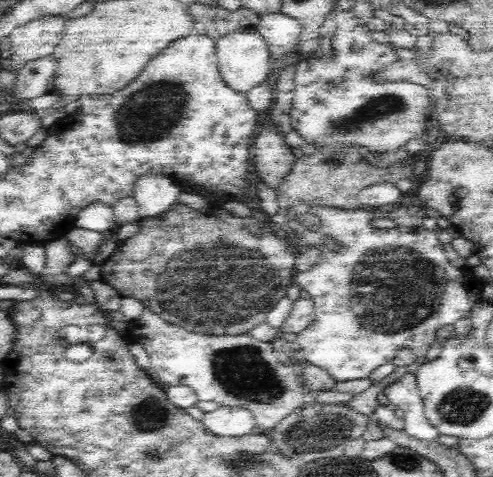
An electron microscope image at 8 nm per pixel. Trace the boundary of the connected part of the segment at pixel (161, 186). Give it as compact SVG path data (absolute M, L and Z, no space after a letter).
M158 173L140 175L132 197L137 202L139 220L153 219L167 213L178 203L181 189L172 178Z

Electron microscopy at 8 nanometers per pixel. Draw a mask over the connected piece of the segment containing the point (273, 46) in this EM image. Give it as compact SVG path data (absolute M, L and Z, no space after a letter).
M283 13L262 15L254 30L268 43L272 60L282 59L300 45L302 25Z

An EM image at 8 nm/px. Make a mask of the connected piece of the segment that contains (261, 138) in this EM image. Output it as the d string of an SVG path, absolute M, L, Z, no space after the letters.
M264 124L255 137L252 158L260 180L274 190L279 188L295 161L284 134L269 124Z

